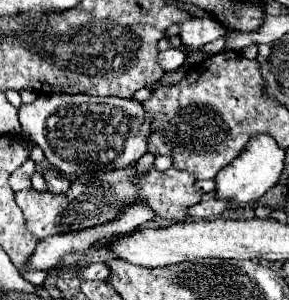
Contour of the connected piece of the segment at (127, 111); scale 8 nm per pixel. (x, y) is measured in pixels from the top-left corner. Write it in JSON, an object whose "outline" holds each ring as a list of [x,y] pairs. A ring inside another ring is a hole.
{"outline":[[[41,94],[33,104],[23,104],[19,108],[19,122],[23,136],[35,142],[43,152],[47,162],[63,176],[77,178],[81,174],[91,174],[97,168],[125,168],[135,164],[147,152],[147,132],[151,124],[147,122],[145,110],[137,100],[125,98],[97,98],[97,96],[69,96],[69,94]]]}

